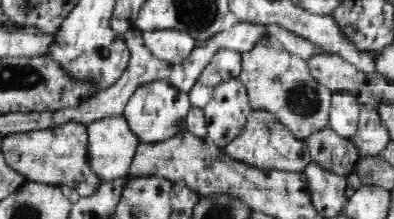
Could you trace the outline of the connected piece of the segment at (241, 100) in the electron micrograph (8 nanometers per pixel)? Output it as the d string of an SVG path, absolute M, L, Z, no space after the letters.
M234 78L215 86L212 99L204 106L203 110L208 127L207 138L212 140L216 146L224 148L241 135L253 108L250 105L244 84L239 78Z

